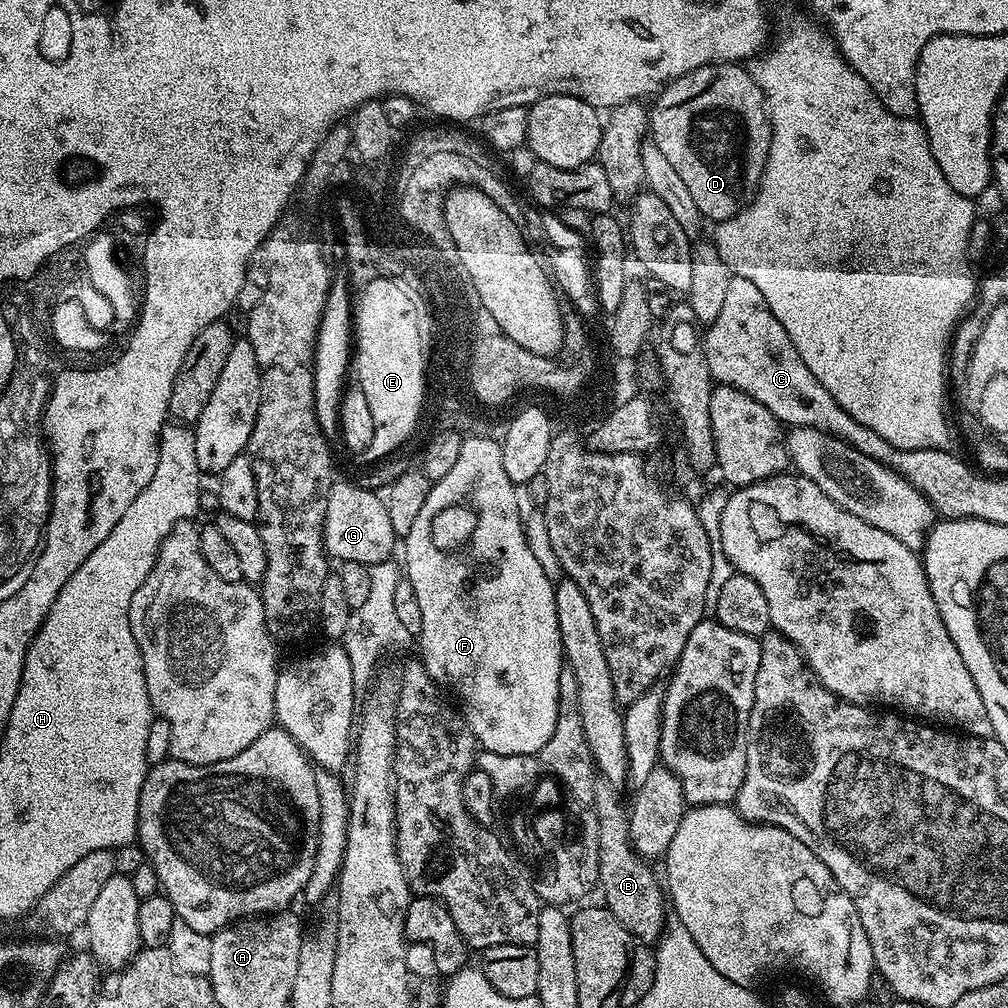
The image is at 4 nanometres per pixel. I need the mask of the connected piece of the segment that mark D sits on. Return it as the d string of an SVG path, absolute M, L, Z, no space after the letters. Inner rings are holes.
M736 62L703 64L665 84L654 103L656 105L650 108L651 143L656 144L670 166L674 166L686 190L690 190L690 198L694 198L694 206L698 206L701 217L705 221L719 222L737 216L756 197L772 141L768 108L751 71Z

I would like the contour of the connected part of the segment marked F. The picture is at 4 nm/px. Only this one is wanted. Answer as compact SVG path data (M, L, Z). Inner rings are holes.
M468 434L464 436L462 442L462 451L458 454L458 459L454 461L452 467L446 474L446 478L435 481L429 487L428 497L425 504L422 505L422 510L418 514L418 518L414 521L414 527L411 528L410 534L403 537L402 552L404 548L404 560L402 559L403 567L406 569L406 579L410 582L410 586L414 586L414 594L418 594L418 607L422 610L422 631L418 637L420 643L420 656L424 669L428 671L428 676L438 686L449 688L454 695L460 699L458 703L459 711L462 713L465 724L468 725L472 731L472 737L476 739L477 745L485 752L493 752L494 754L526 754L527 756L536 756L542 750L542 746L546 746L550 734L554 734L554 722L558 722L558 678L562 674L562 670L566 666L564 658L564 647L562 646L562 638L558 634L558 610L554 610L554 580L546 574L546 570L542 570L542 566L538 566L537 560L534 558L534 553L530 550L530 546L526 542L526 534L524 533L524 526L520 518L520 505L522 503L521 497L516 497L518 492L517 485L510 482L510 477L506 475L506 470L502 466L502 450L500 449L500 440L494 438L491 440L488 434Z

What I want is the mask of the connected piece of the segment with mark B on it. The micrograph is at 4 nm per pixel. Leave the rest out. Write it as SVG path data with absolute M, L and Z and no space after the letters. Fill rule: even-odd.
M597 779L594 786L594 802L591 812L598 818L598 842L600 843L599 891L604 891L603 903L612 911L618 922L639 941L657 939L666 923L666 900L662 884L632 851L628 838L628 812L620 805L617 785L611 780ZM661 892L661 894L660 894ZM665 908L665 912L664 912Z

